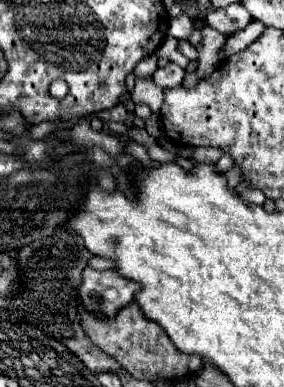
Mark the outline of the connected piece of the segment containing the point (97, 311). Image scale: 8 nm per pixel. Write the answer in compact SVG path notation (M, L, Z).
M84 270L80 286L80 302L98 320L112 320L120 308L128 306L138 290L136 282L124 280L114 270Z

